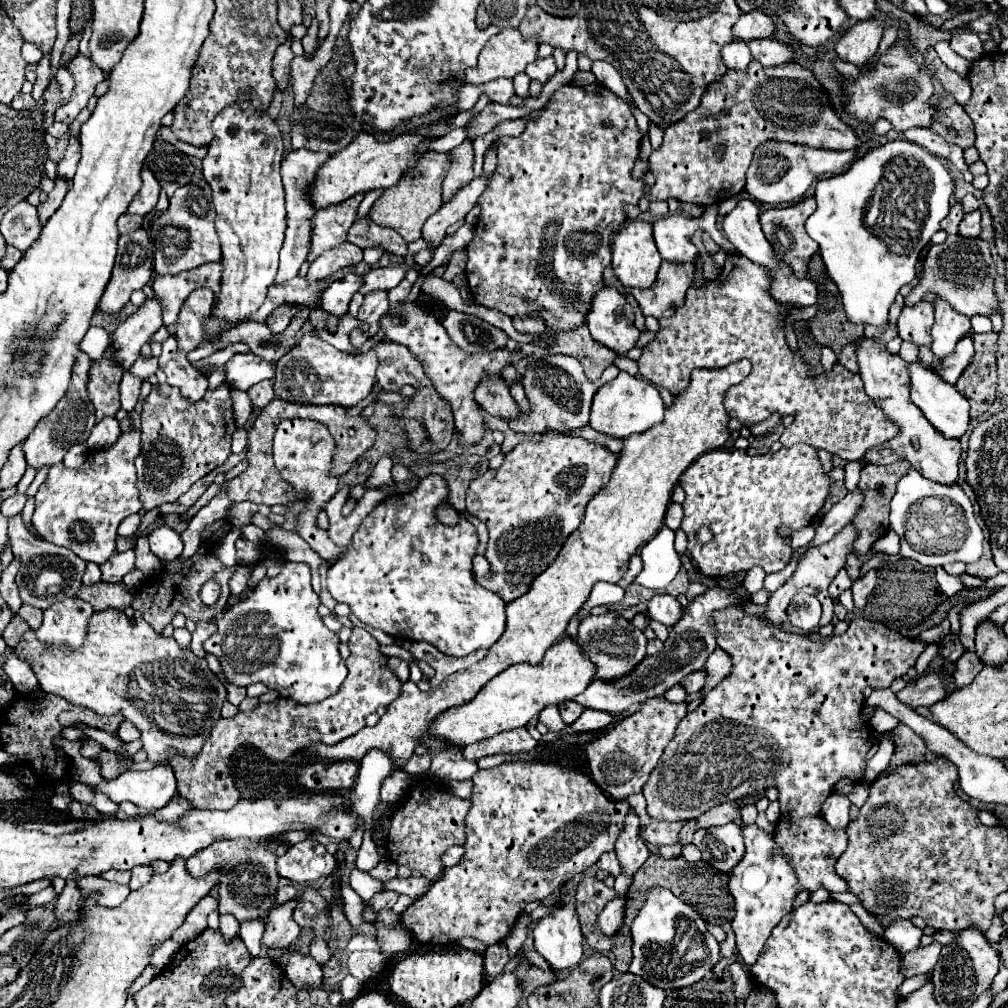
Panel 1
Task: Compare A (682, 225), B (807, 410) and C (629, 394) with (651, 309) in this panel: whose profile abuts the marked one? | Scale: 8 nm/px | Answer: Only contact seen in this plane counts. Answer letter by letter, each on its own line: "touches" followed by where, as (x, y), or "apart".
A: touches (678, 263)
B: touches (679, 307)
C: apart

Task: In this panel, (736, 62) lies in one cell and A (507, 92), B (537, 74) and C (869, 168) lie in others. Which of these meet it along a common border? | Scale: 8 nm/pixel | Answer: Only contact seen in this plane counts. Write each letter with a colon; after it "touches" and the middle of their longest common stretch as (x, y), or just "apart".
A: apart
B: apart
C: apart

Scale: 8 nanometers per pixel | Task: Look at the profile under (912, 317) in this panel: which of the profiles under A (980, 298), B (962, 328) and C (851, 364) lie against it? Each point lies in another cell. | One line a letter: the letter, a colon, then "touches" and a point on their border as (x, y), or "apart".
A: touches (914, 304)
B: touches (932, 324)
C: apart

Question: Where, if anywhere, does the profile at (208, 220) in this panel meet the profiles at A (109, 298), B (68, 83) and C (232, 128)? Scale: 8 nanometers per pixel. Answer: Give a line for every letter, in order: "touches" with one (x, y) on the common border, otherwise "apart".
A: touches (154, 249)
B: apart
C: touches (216, 214)

